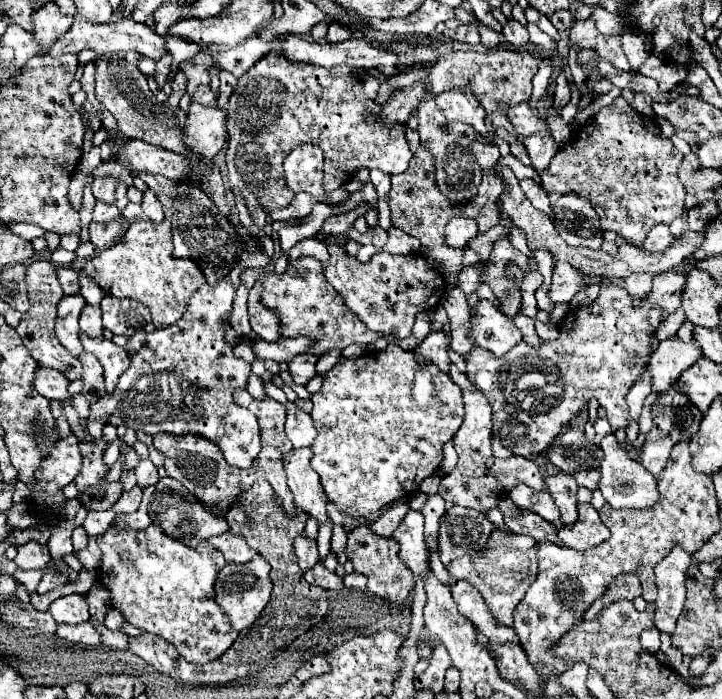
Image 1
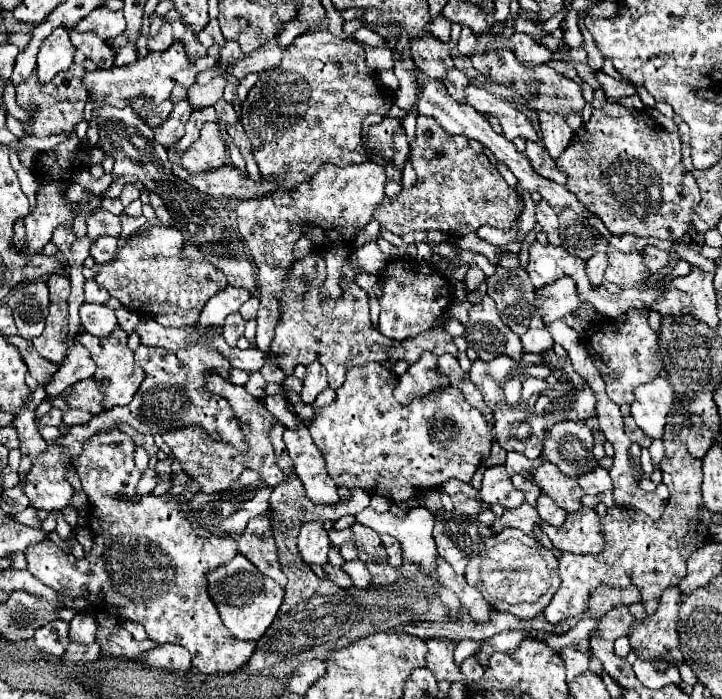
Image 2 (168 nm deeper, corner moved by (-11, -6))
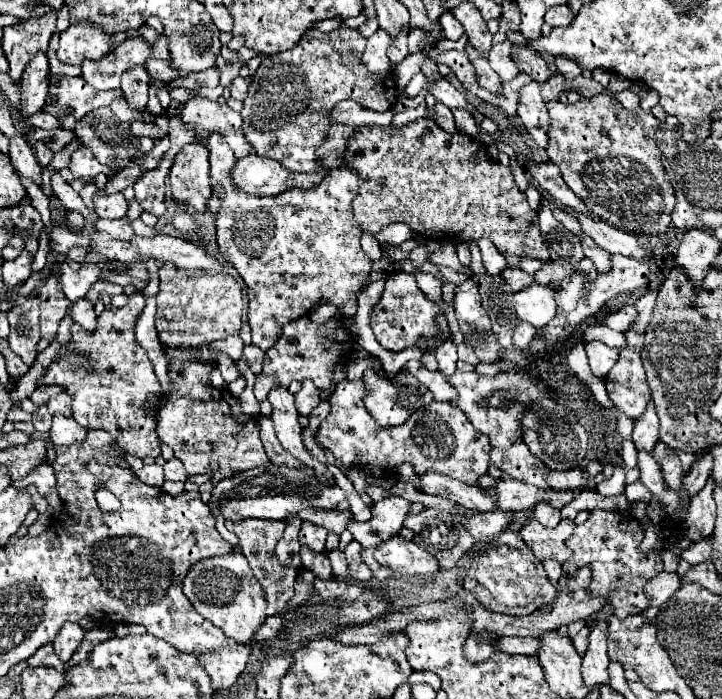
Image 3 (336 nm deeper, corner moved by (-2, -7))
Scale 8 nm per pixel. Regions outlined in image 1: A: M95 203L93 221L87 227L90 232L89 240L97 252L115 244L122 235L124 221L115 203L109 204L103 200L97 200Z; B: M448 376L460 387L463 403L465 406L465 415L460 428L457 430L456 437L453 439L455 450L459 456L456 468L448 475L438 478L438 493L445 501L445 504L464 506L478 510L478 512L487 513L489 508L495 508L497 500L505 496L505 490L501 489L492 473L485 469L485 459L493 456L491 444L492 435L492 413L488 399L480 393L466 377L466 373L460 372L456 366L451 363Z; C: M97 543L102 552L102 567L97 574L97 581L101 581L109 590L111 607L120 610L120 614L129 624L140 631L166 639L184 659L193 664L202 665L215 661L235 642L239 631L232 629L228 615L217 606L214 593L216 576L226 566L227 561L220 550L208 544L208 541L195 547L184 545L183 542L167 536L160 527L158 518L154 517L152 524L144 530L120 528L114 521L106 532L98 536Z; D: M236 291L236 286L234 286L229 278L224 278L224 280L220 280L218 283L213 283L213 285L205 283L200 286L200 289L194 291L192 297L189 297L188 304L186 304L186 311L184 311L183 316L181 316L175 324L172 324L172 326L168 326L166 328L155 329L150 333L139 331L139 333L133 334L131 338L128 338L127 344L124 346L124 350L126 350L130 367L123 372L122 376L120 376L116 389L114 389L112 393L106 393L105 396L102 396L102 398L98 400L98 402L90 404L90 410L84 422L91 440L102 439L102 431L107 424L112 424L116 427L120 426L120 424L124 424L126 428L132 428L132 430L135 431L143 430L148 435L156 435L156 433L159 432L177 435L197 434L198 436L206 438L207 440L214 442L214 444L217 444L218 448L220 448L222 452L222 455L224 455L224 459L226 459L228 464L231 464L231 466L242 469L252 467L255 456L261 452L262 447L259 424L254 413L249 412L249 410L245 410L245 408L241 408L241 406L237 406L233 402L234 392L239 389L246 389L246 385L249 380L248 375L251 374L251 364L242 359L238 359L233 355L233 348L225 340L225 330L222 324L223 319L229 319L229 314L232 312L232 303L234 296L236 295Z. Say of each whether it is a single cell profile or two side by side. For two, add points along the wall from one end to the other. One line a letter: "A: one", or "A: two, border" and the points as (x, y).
A: two, border (120, 217), (106, 222), (93, 221)
B: one
C: one
D: one

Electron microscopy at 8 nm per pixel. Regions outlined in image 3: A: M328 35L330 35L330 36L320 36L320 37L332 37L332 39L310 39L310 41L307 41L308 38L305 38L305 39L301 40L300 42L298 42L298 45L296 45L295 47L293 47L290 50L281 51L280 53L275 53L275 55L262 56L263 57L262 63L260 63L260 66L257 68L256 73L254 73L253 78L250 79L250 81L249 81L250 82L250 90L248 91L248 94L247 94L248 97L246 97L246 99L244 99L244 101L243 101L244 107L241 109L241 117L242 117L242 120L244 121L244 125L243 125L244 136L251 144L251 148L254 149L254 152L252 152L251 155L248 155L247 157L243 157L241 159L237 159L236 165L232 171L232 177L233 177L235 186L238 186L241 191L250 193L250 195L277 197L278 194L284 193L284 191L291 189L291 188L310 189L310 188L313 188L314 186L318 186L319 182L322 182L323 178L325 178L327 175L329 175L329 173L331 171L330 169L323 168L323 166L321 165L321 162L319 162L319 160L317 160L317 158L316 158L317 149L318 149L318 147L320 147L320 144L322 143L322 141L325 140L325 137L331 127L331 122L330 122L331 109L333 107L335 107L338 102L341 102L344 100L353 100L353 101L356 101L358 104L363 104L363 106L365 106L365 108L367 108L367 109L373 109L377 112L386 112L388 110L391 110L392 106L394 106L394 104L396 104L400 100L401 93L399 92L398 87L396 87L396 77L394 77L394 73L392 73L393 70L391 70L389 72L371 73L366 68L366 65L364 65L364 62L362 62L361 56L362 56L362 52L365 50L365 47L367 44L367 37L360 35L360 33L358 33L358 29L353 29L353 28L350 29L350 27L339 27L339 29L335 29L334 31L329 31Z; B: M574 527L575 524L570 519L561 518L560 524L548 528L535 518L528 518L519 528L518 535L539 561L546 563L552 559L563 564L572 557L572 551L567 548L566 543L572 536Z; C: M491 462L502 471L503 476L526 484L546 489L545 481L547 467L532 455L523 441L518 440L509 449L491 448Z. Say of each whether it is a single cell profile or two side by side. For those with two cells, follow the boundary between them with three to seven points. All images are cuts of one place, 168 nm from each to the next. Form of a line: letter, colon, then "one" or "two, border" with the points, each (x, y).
A: two, border (254, 152), (261, 156), (278, 160), (291, 171), (315, 171), (320, 167), (322, 168)
B: one
C: one

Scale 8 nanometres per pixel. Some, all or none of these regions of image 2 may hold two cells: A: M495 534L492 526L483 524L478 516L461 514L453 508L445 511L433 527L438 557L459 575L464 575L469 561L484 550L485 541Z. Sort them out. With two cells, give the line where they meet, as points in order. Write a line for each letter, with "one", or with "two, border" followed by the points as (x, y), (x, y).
A: one

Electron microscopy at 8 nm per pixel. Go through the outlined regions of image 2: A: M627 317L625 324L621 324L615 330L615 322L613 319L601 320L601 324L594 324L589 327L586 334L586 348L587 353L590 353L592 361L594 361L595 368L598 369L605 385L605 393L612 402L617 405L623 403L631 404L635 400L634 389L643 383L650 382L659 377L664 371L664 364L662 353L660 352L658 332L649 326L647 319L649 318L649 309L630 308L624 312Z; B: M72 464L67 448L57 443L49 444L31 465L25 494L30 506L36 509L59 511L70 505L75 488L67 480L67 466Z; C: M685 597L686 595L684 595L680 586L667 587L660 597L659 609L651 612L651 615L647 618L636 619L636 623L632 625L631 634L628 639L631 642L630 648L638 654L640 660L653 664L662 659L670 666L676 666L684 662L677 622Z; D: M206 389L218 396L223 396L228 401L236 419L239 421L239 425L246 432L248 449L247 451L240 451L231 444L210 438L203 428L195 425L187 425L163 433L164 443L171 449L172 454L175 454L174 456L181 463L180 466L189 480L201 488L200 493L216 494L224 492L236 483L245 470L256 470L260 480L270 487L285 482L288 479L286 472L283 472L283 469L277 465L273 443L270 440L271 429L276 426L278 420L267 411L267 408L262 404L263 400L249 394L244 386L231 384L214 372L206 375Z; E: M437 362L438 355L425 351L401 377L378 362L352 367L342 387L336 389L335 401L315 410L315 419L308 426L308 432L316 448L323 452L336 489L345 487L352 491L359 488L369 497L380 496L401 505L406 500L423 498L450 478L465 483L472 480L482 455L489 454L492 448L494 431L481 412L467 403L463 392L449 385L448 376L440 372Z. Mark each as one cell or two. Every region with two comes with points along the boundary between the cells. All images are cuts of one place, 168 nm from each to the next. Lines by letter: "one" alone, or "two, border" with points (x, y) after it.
A: one
B: one
C: one
D: one
E: two, border (398, 377), (393, 395), (401, 403), (408, 402), (416, 395), (427, 394), (448, 385)

